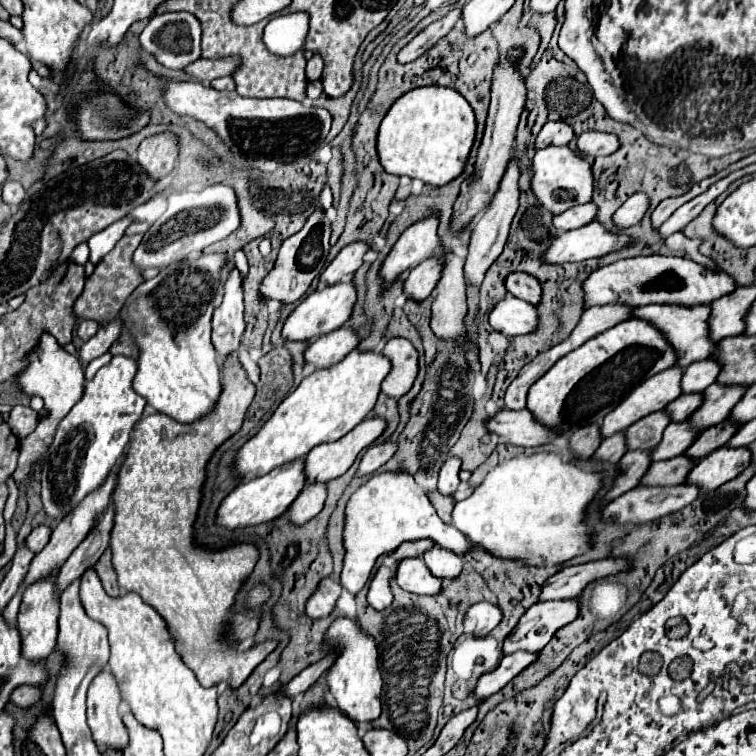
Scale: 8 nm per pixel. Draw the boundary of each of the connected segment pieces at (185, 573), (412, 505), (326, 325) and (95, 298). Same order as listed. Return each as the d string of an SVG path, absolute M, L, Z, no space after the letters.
M238 353L226 355L222 361L222 395L218 397L210 413L206 413L204 417L192 423L180 423L170 415L162 415L162 413L140 417L134 423L132 439L128 443L124 461L118 469L116 487L112 493L112 505L116 513L114 513L114 527L110 531L110 551L112 551L112 565L118 575L118 585L124 591L138 593L148 605L154 605L154 609L166 619L168 627L172 627L170 633L174 633L178 651L182 651L186 665L192 667L192 671L196 673L198 681L204 687L218 685L222 679L228 679L232 687L238 687L240 683L246 681L252 669L258 663L262 663L266 655L276 647L274 641L266 641L250 647L248 651L238 651L236 645L228 645L226 641L220 639L224 631L226 613L234 605L234 595L240 583L250 575L250 571L258 561L258 549L254 545L236 545L224 551L204 551L192 543L192 525L194 525L196 509L200 505L200 487L206 477L204 473L206 461L222 441L226 441L230 435L234 435L240 429L244 421L244 413L250 407L254 395L256 395L256 385L250 383L238 359Z
M404 469L374 475L350 497L346 505L346 527L344 527L346 557L340 575L342 587L352 595L356 595L366 585L374 569L374 563L380 555L394 551L404 541L416 541L416 539L434 539L440 547L452 549L460 557L476 549L476 545L470 543L466 535L458 533L456 527L438 519L428 497L418 489L414 479Z
M336 283L324 289L318 289L314 293L310 293L284 321L282 327L282 337L286 341L314 341L320 335L326 335L338 327L342 327L350 313L352 313L352 305L356 299L356 289L352 283Z
M132 235L132 237L122 237L116 247L96 265L94 273L86 279L84 283L84 291L82 295L76 299L74 303L74 315L80 319L96 319L100 323L112 321L118 311L122 309L126 297L134 291L134 287L138 287L142 283L140 271L134 271L134 265L130 263L134 249L140 245L142 235Z

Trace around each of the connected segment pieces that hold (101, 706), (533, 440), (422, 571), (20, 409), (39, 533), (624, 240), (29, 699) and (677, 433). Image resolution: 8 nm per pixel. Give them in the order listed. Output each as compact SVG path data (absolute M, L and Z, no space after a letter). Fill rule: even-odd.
M100 671L88 687L88 723L94 731L94 741L104 753L106 747L122 749L128 739L126 725L118 713L120 691L110 671Z
M500 409L494 413L494 417L490 417L484 423L484 427L490 433L502 437L506 443L520 447L536 447L556 439L556 435L546 435L546 431L542 431L542 427L534 423L534 417L528 413L528 409L522 411Z
M404 559L396 571L396 583L414 595L438 595L444 579L434 577L422 559Z
M14 405L10 409L10 417L8 417L8 427L10 431L14 431L16 437L26 437L30 431L34 431L34 427L38 425L38 413L32 411L26 405Z
M36 527L36 529L32 529L32 533L26 537L26 547L32 551L32 553L40 553L42 551L42 547L48 543L48 539L50 539L50 529L48 527Z
M588 223L580 229L564 231L556 235L542 253L542 263L566 263L566 261L584 261L592 257L604 257L610 251L630 245L630 237L614 235L604 231L600 223Z
M22 685L22 687L16 687L10 695L10 703L18 705L18 707L28 707L32 705L36 699L40 697L40 691L32 685Z
M686 421L670 423L664 429L662 441L650 451L650 459L664 461L664 459L672 459L674 455L682 455L694 439L696 439L696 433L690 431L690 425Z

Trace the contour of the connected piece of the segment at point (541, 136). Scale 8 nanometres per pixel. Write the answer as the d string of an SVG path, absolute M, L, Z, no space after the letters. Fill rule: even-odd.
M548 121L536 135L536 147L548 147L548 145L568 145L574 137L574 131L564 121Z

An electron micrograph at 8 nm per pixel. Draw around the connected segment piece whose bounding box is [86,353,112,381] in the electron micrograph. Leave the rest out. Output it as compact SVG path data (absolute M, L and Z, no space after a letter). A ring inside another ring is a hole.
M104 353L102 357L94 359L94 361L92 361L92 363L86 367L86 381L90 381L90 379L96 375L96 371L98 371L100 367L108 365L108 363L110 363L110 359L112 359L112 355L110 355L110 353Z

